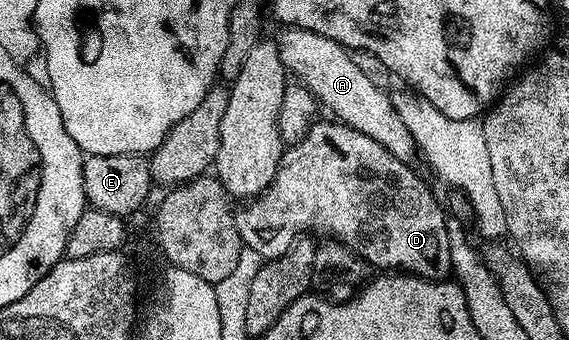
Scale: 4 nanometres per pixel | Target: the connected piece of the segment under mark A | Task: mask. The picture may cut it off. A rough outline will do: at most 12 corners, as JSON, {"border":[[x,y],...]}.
{"border":[[288,27],[285,70],[337,122],[418,155],[389,94],[334,39]]}

